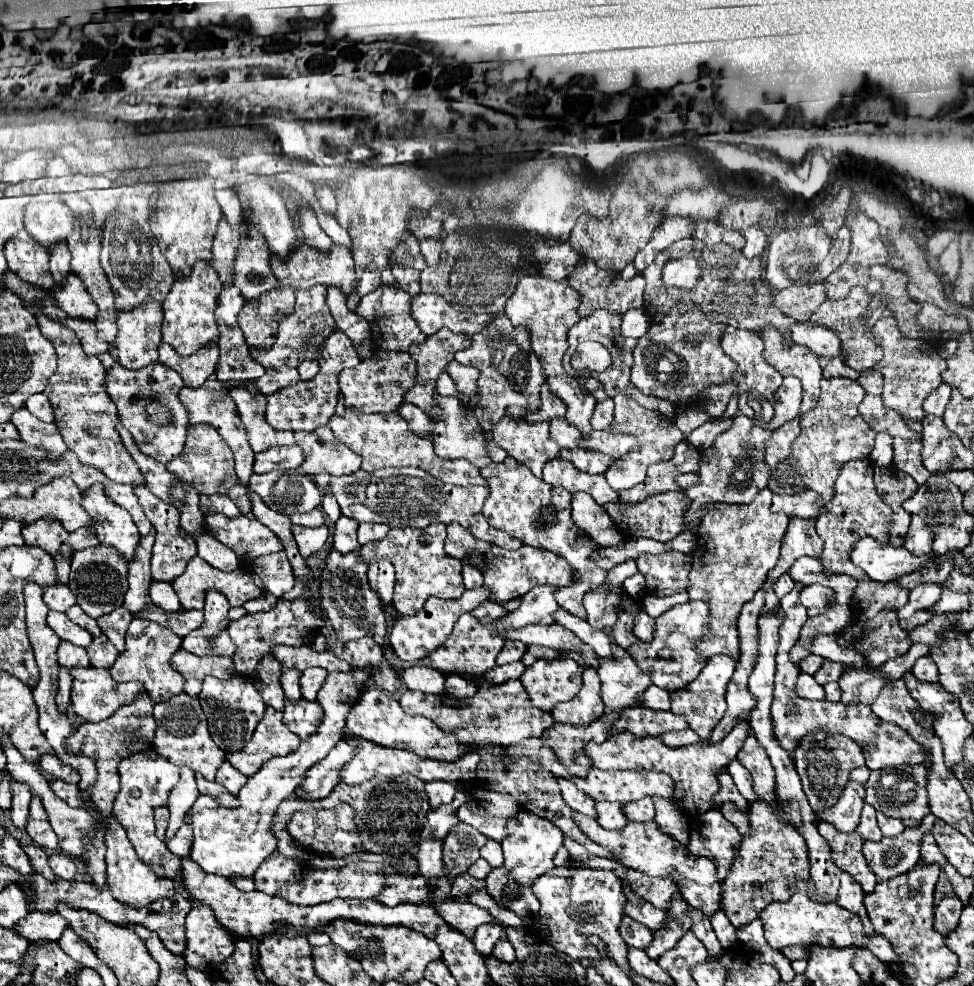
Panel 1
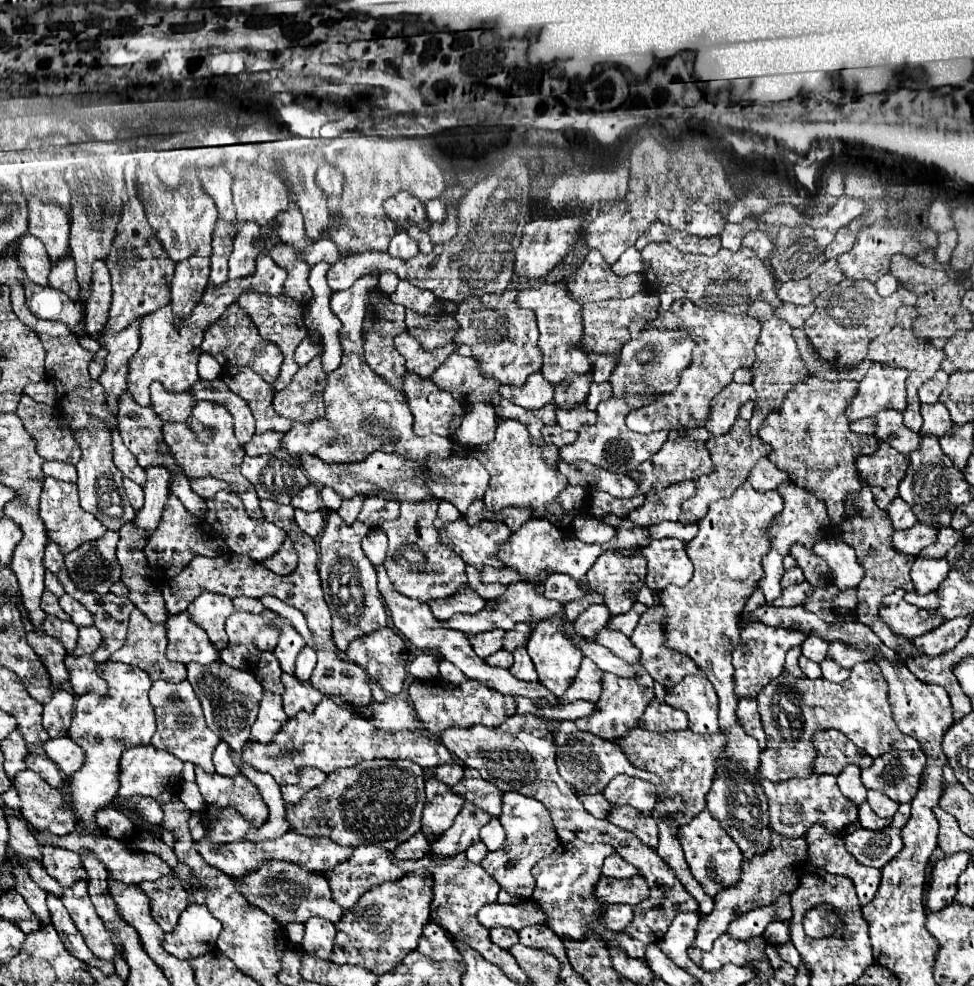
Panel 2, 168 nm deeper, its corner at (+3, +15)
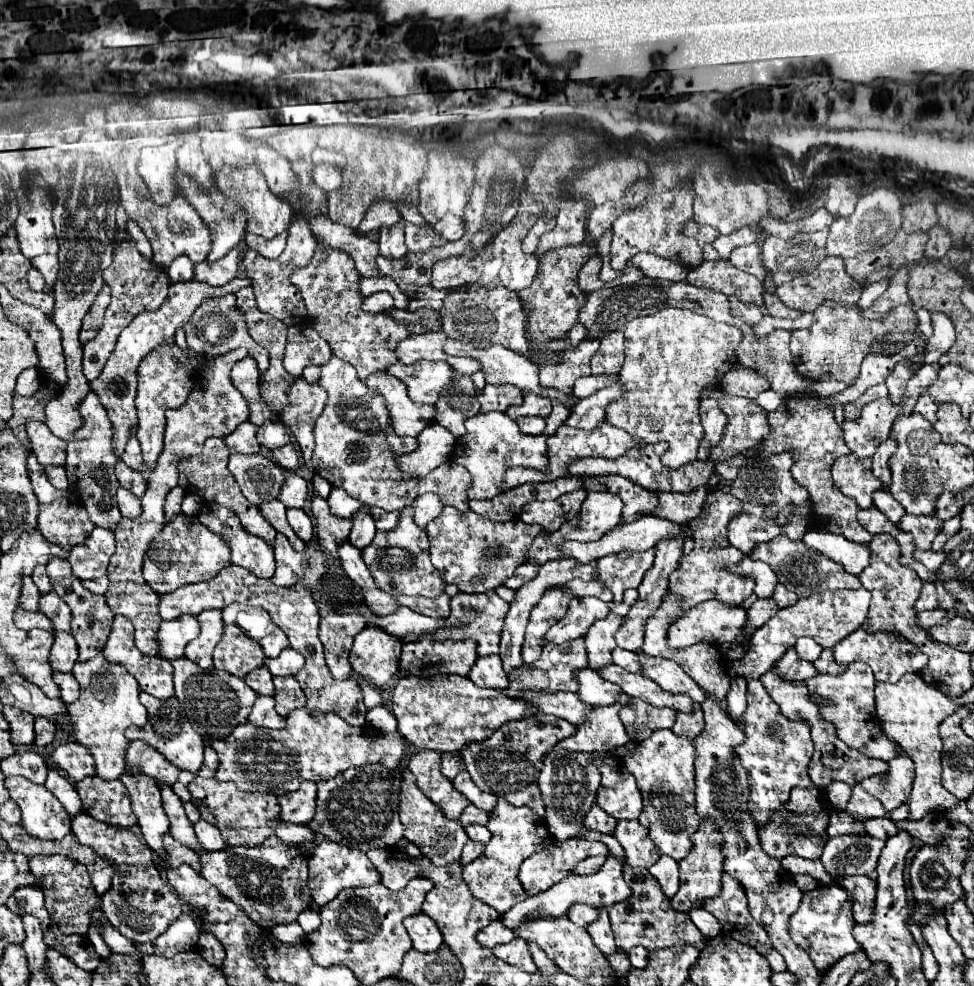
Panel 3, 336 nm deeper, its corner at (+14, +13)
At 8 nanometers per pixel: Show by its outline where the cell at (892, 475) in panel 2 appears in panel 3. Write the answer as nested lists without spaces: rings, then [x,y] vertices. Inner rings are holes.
[[[855,455],[839,457],[833,463],[833,483],[835,487],[857,501],[861,509],[873,505],[873,493],[881,489],[881,481],[871,473],[871,459],[857,459]]]

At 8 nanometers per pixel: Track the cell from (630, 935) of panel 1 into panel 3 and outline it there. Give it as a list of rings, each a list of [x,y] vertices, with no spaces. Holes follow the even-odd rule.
[[[575,903],[573,907],[569,907],[567,917],[569,917],[575,925],[579,925],[579,927],[587,927],[589,923],[593,923],[593,921],[597,919],[597,911],[595,911],[593,907],[585,907],[585,905],[581,905],[581,903]]]

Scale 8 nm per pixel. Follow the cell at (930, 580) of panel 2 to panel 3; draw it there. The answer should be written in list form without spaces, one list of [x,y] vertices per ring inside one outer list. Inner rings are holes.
[[[915,551],[915,559],[923,563],[927,569],[937,571],[941,563],[945,561],[945,553],[943,551]]]

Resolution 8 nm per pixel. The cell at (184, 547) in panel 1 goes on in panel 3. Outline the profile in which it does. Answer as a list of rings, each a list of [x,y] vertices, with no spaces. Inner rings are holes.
[[[177,515],[173,523],[167,523],[163,531],[151,543],[151,549],[143,561],[143,577],[157,595],[173,593],[177,587],[199,583],[201,579],[213,579],[217,571],[231,565],[229,543],[209,531],[205,525],[197,523],[197,517]]]

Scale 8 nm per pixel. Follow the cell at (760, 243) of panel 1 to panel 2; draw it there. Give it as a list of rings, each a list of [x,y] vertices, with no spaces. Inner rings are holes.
[[[762,229],[750,231],[750,233],[742,239],[742,245],[754,249],[762,261],[768,259],[768,255],[770,255],[770,251],[772,251],[772,241],[770,241],[770,237],[768,237]]]

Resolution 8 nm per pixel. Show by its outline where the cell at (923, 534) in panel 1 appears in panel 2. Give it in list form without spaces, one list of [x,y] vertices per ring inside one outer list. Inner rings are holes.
[[[896,497],[896,501],[892,501],[890,509],[888,509],[888,515],[892,519],[892,525],[896,531],[900,529],[910,529],[912,525],[916,525],[916,515],[912,513],[910,505],[906,501],[900,501],[900,497]]]

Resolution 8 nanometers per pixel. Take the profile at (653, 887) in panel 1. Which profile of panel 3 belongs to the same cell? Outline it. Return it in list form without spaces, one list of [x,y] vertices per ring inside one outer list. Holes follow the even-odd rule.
[[[603,855],[583,859],[577,867],[573,867],[573,873],[575,873],[575,875],[591,875],[591,873],[599,871],[599,867],[605,863],[605,859],[607,859],[607,857],[603,857]]]

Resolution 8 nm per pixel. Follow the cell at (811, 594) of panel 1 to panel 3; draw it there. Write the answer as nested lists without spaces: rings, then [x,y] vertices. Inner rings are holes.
[[[757,599],[751,609],[747,611],[747,619],[749,619],[749,633],[757,631],[757,627],[763,627],[763,623],[767,619],[771,619],[775,613],[779,611],[777,603],[773,599]]]

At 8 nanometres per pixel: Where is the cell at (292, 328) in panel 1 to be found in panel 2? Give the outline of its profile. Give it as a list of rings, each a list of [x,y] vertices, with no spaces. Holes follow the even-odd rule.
[[[228,307],[226,313],[216,323],[212,323],[212,327],[208,327],[208,331],[204,335],[204,341],[202,341],[202,353],[212,355],[224,369],[250,367],[266,383],[274,383],[278,379],[280,363],[283,362],[283,355],[278,347],[264,340],[248,315],[238,313],[238,307]]]

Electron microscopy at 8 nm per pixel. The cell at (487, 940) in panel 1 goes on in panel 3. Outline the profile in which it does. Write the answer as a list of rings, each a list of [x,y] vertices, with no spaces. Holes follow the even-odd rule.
[[[607,855],[607,861],[603,863],[601,871],[597,871],[597,873],[593,873],[593,875],[589,875],[589,877],[569,875],[569,877],[561,879],[561,883],[555,883],[551,889],[547,889],[547,891],[543,891],[543,893],[539,893],[539,895],[535,895],[535,897],[529,897],[529,899],[525,899],[525,901],[521,901],[521,903],[517,903],[511,911],[507,911],[507,913],[501,917],[501,921],[503,921],[509,929],[513,929],[513,927],[521,925],[521,923],[523,923],[531,913],[535,913],[535,911],[545,911],[545,913],[549,913],[549,915],[553,915],[553,917],[561,917],[561,915],[565,915],[565,911],[567,911],[573,903],[585,903],[585,905],[591,905],[591,907],[607,907],[607,909],[609,909],[609,907],[613,907],[615,903],[625,901],[625,899],[631,895],[631,889],[629,889],[629,885],[627,885],[625,879],[623,879],[621,869],[623,869],[621,859],[617,859],[615,855]]]

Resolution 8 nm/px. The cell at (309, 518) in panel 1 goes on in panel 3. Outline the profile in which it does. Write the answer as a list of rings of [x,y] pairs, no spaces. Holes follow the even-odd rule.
[[[285,471],[285,487],[281,487],[279,501],[285,503],[285,507],[301,509],[301,507],[305,507],[307,495],[309,495],[309,483],[303,477],[299,477],[297,473]]]

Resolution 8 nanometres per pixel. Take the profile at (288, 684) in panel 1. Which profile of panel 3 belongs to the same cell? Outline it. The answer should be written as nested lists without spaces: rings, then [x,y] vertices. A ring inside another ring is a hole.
[[[233,603],[223,609],[223,623],[241,627],[245,635],[249,635],[263,647],[267,657],[277,657],[283,649],[289,647],[287,635],[271,621],[267,611],[263,611],[261,607]]]

